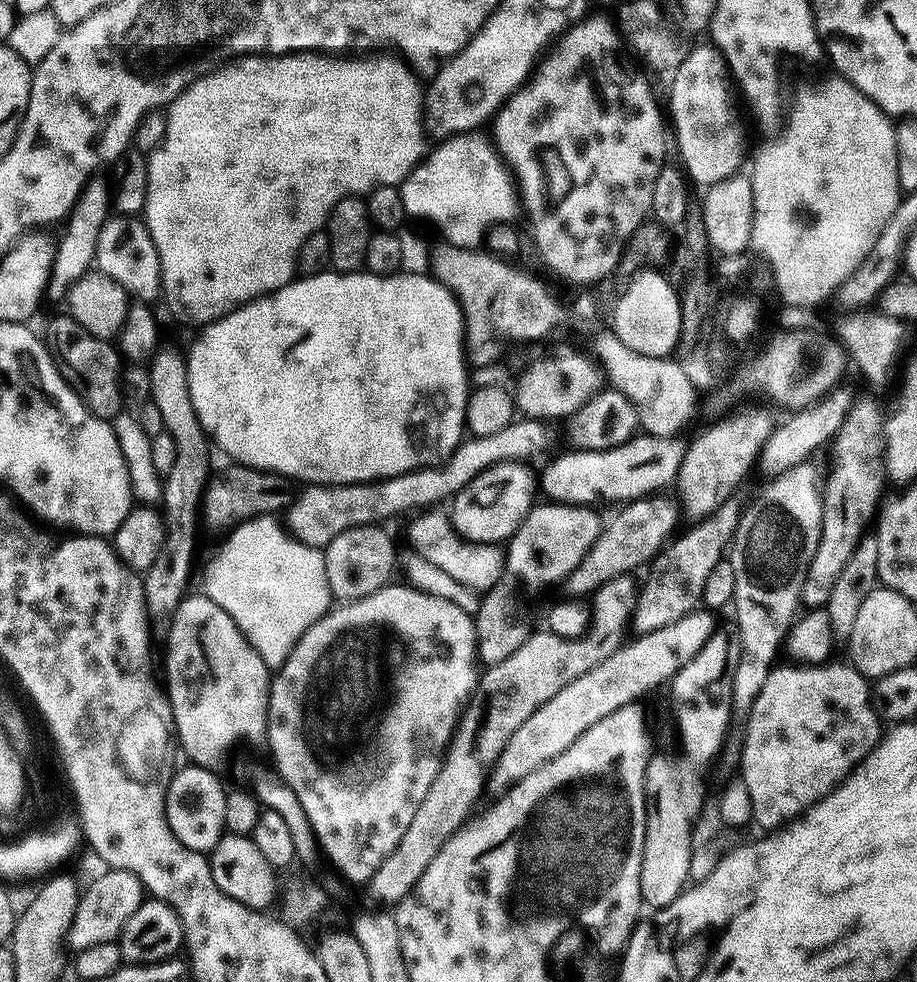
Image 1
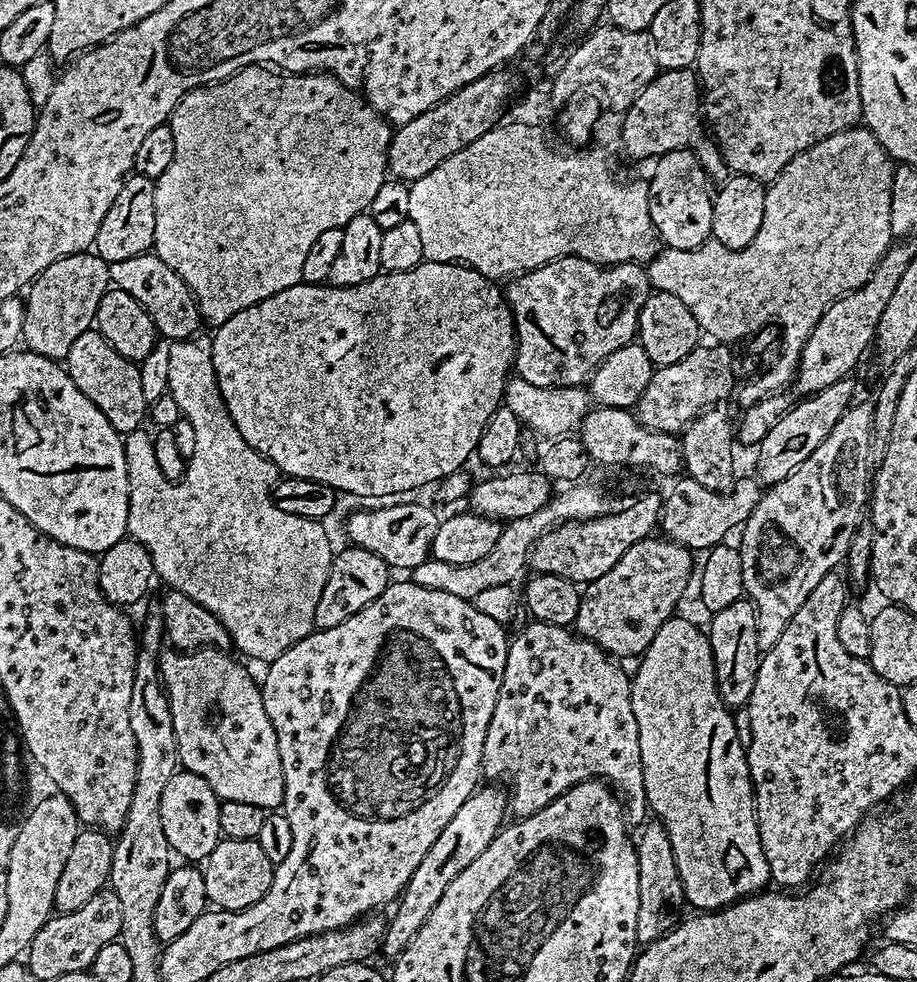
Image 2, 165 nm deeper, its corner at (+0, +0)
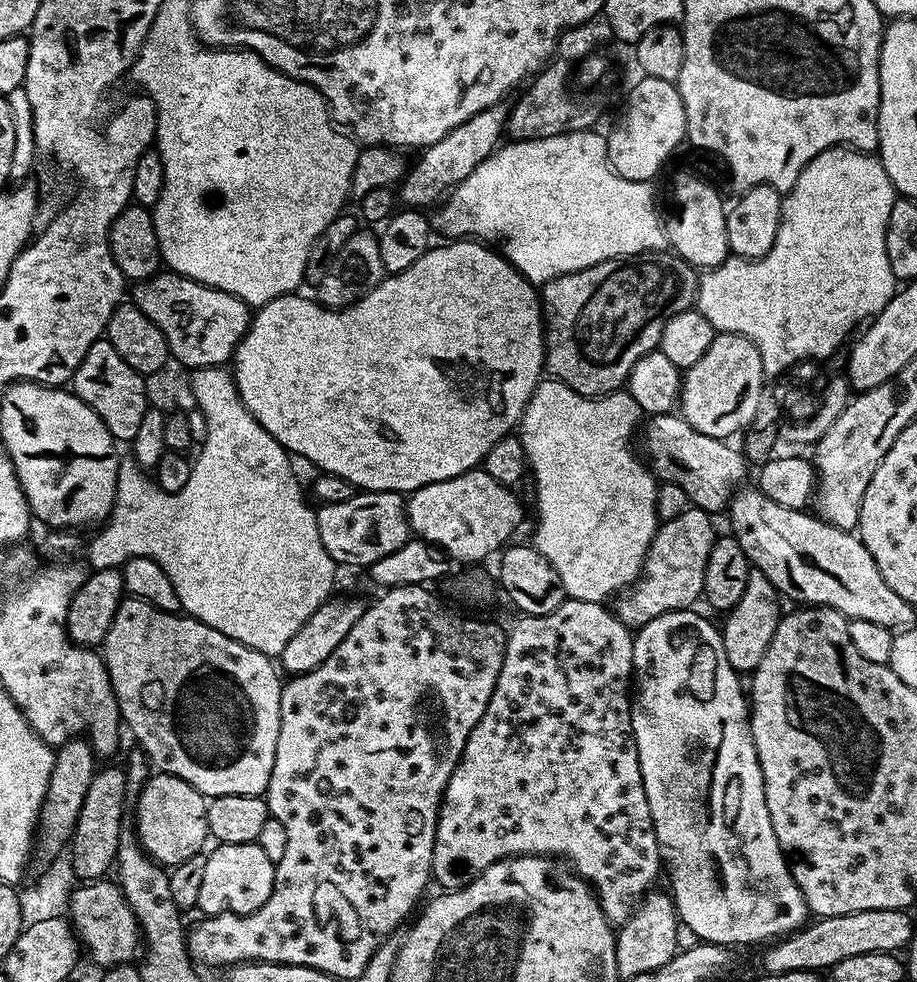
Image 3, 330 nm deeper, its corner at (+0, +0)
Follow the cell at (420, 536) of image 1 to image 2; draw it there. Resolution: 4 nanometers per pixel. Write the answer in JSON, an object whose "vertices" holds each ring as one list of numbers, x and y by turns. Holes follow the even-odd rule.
{"vertices":[[392,504,389,508,376,508,373,512,353,511,346,521,348,536,357,548,366,548,388,563,389,569,411,570,430,558,434,534,441,517,428,508,416,504]]}

